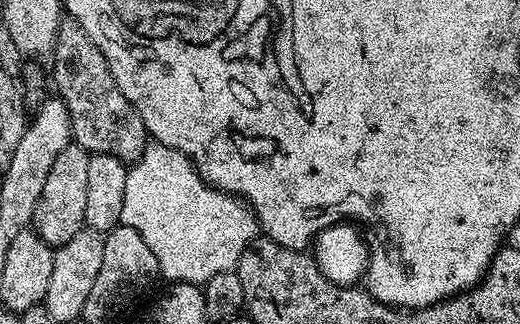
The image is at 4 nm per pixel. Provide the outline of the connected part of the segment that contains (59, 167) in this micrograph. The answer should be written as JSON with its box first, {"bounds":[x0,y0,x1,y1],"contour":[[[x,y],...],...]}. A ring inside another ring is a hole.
{"bounds":[32,145,90,249],"contour":[[[77,145],[64,149],[64,153],[56,156],[48,177],[44,180],[44,190],[40,192],[40,201],[36,205],[36,213],[32,229],[45,243],[57,249],[63,247],[78,231],[83,230],[86,218],[84,208],[88,197],[88,161],[90,152]]]}

